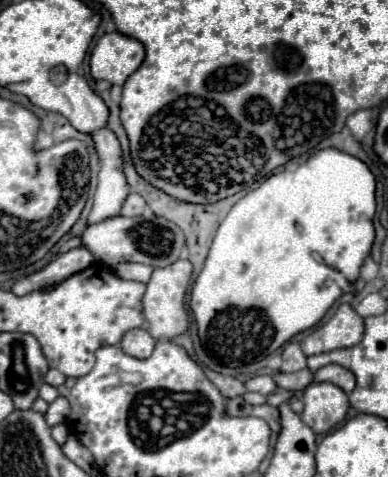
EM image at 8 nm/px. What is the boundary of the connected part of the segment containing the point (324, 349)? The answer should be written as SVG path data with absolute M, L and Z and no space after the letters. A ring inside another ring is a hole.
M342 303L336 313L310 335L304 337L302 349L306 355L328 353L356 345L364 335L364 317L360 317L348 303Z

